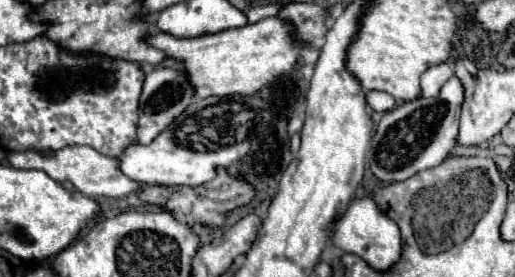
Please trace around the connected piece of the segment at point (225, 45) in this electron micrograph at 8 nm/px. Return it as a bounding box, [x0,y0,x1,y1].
[153,16,303,98]

